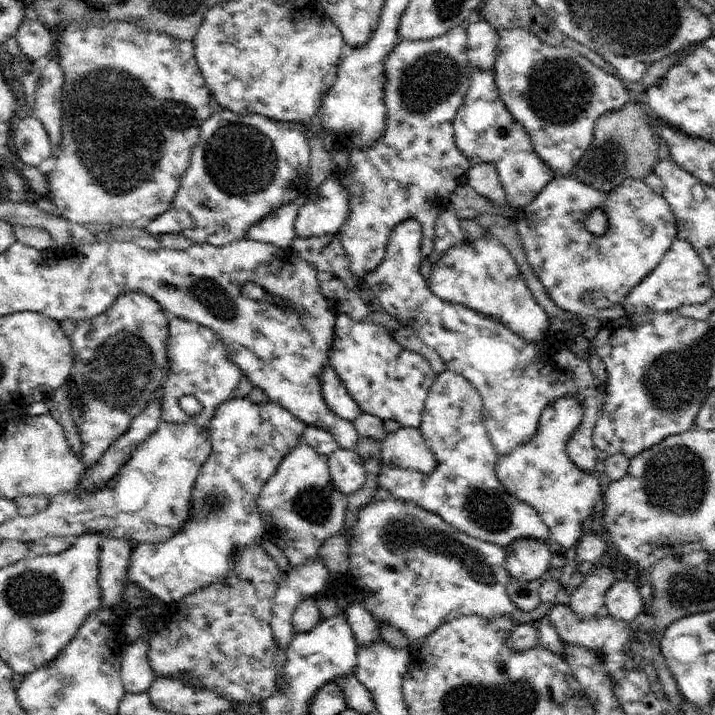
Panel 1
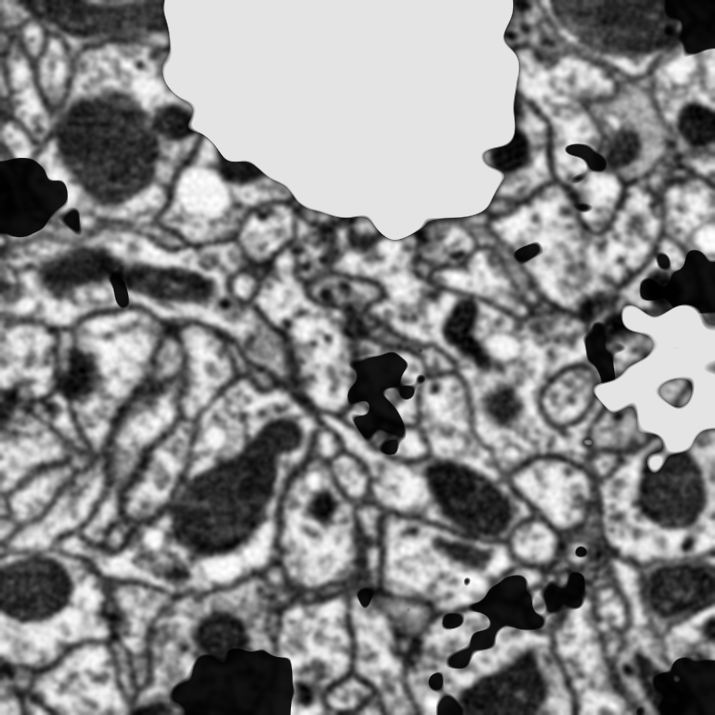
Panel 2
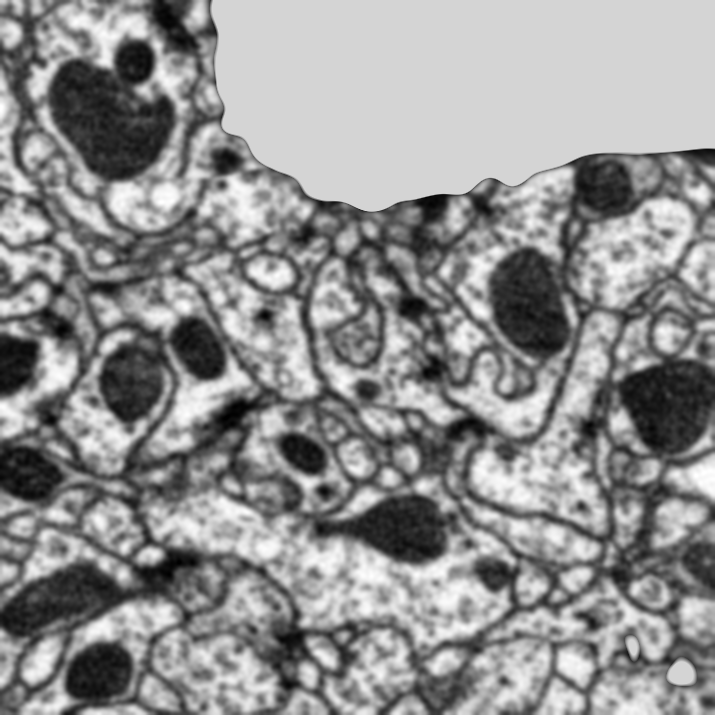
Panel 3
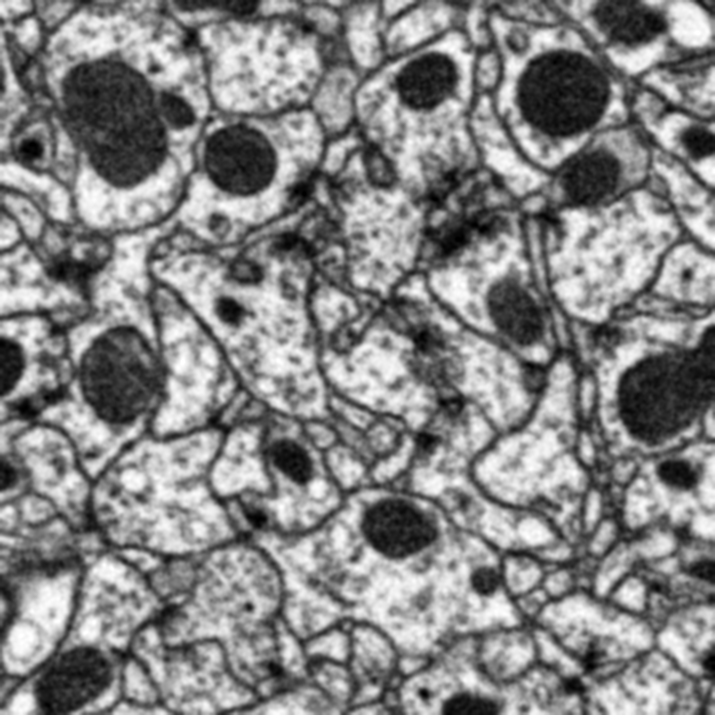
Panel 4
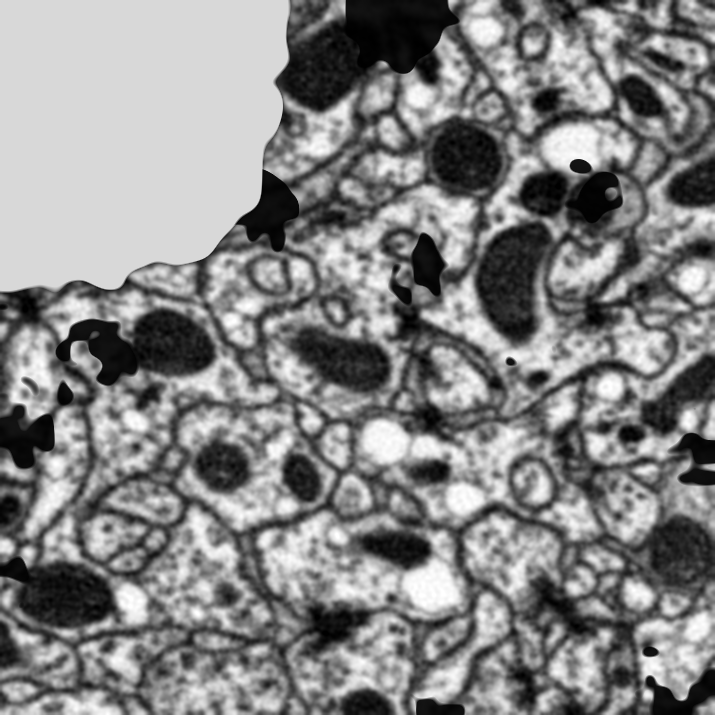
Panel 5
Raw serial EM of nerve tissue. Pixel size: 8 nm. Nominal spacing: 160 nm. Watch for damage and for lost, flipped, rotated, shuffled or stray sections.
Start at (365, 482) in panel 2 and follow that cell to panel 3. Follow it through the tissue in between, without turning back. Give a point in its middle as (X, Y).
(358, 462)

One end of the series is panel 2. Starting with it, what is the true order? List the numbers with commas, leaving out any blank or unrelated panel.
2, 1, 4, 3, 5

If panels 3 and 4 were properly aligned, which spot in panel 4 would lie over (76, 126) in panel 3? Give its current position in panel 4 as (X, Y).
(91, 125)

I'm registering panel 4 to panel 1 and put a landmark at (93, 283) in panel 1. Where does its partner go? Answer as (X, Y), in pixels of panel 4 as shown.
(93, 283)

